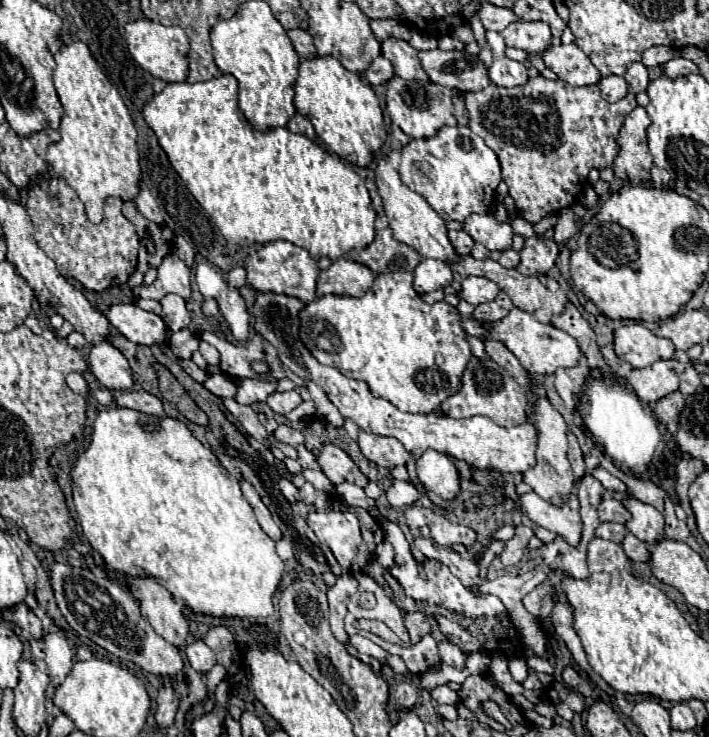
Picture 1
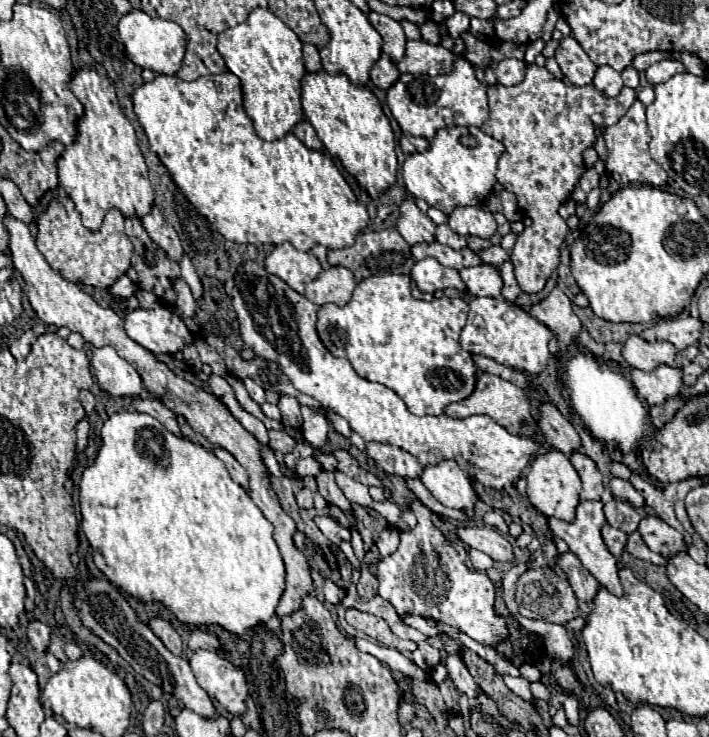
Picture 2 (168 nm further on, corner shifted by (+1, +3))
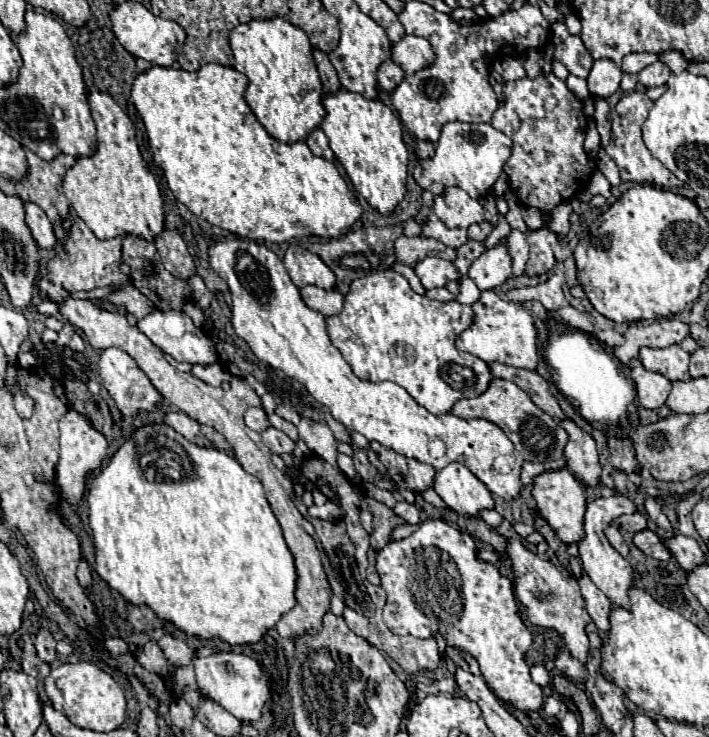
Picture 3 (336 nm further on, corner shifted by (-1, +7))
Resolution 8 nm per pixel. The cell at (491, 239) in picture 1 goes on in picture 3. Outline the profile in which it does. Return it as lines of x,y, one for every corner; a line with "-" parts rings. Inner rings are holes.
448,186
444,188
444,194
434,196
432,212
448,228
468,228
470,224
484,220
484,208
480,202
454,186

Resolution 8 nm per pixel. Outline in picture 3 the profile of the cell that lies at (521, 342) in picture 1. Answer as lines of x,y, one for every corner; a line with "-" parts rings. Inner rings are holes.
494,290
482,292
480,300
472,304
474,310
474,322
468,330
464,330
456,338
456,348
468,354
478,356
486,364
502,362
506,366
524,368
524,370
536,370
538,364
538,350
536,350
536,328
532,316
520,306
514,304

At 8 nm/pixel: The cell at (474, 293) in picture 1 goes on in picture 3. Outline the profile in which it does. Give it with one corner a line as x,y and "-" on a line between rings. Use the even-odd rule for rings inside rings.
502,238
496,246
488,248
478,260
472,262
468,276
480,290
490,290
502,286
508,276
512,276
512,258
508,252
506,238

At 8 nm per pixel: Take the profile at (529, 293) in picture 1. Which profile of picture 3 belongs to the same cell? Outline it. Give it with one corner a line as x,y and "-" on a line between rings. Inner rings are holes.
400,236
394,242
394,250
396,250
396,260
410,268
414,268
418,262
422,262
428,256
454,260
454,254
456,254
456,250
450,250
446,244
432,238
424,238
424,236
416,236
416,238

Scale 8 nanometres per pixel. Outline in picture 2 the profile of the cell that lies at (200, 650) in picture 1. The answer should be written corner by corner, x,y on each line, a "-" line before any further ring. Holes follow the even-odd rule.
194,650
188,660
198,684
230,714
240,716
246,710
248,684
242,670
210,650

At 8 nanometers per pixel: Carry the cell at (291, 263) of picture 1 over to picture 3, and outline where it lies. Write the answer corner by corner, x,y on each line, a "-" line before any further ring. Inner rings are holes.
296,244
288,246
284,256
284,266
298,288
314,284
324,290
332,290
336,286
334,272
316,254
302,250

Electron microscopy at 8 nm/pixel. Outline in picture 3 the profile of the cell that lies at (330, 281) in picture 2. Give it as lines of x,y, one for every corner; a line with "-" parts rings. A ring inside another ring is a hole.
302,286
300,296
308,308
320,312
322,316
334,316
342,312
344,296
338,290
322,290
318,286

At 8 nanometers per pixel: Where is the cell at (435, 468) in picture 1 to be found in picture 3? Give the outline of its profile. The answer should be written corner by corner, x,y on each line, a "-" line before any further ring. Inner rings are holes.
452,462
436,474
434,490
438,496
462,516
478,516
482,510
492,510
494,500
490,490
464,464

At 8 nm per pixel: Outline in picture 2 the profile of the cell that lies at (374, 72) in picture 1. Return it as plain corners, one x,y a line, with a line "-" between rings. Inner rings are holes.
382,54
380,60
374,64
374,68
370,70
370,80
382,90
388,90
398,80
398,76
400,76
400,72
398,72
396,64
386,54

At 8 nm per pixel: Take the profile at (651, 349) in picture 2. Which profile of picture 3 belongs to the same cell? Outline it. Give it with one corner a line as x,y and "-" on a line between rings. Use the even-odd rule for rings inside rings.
678,344
668,348
642,348
640,360
646,370
668,376
670,382
690,380
690,374
688,374
690,354
684,352

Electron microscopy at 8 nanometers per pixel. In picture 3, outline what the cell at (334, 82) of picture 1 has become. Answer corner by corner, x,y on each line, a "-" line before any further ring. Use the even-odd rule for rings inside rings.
338,90
336,94
326,94
324,108
326,108
326,118
320,128
328,136
330,148
336,154
336,158
342,162
342,166
346,168
346,174
352,180
354,188
380,214
394,212
398,202
402,202
402,198
406,196
406,178
408,178
408,150
402,140
400,120
380,100
366,100
360,94
354,94
348,90

